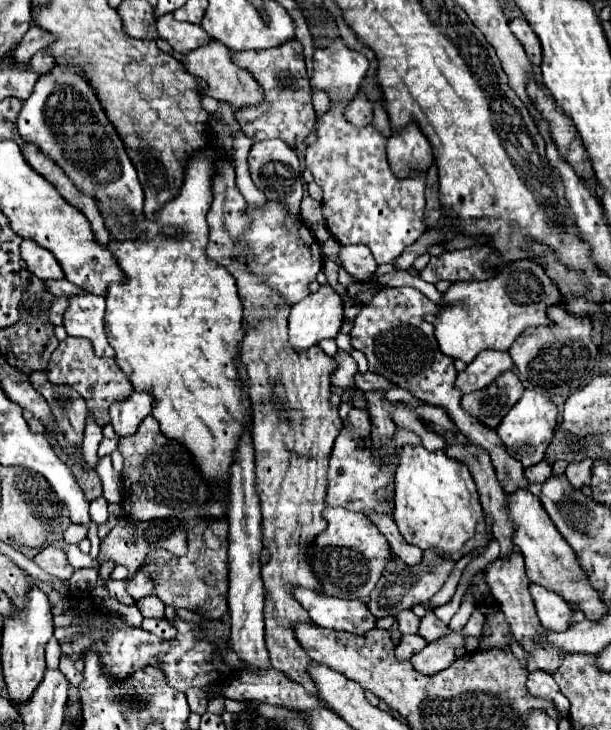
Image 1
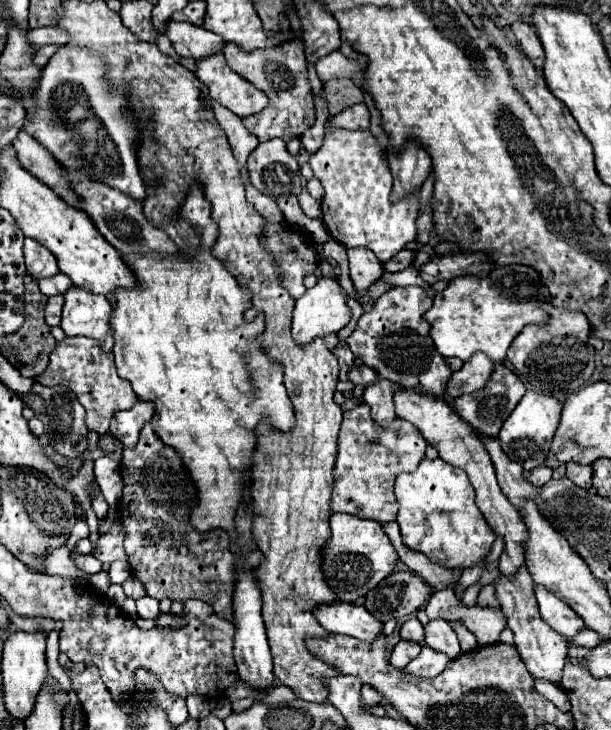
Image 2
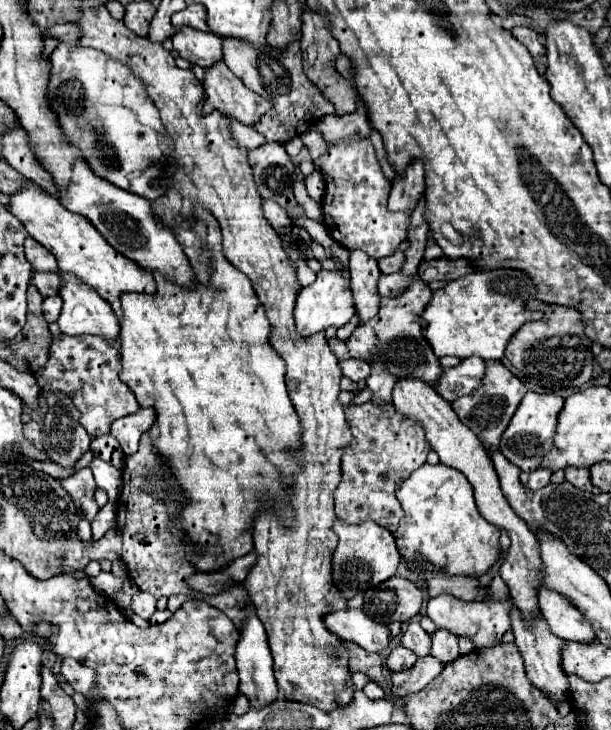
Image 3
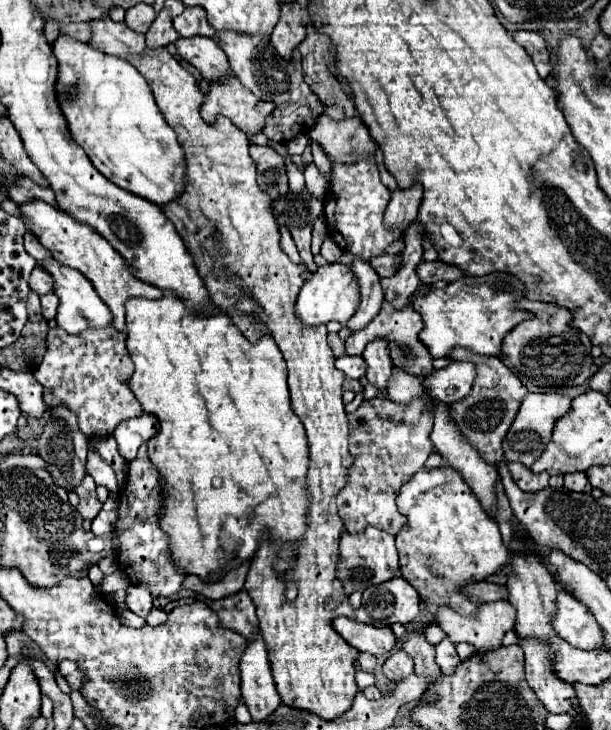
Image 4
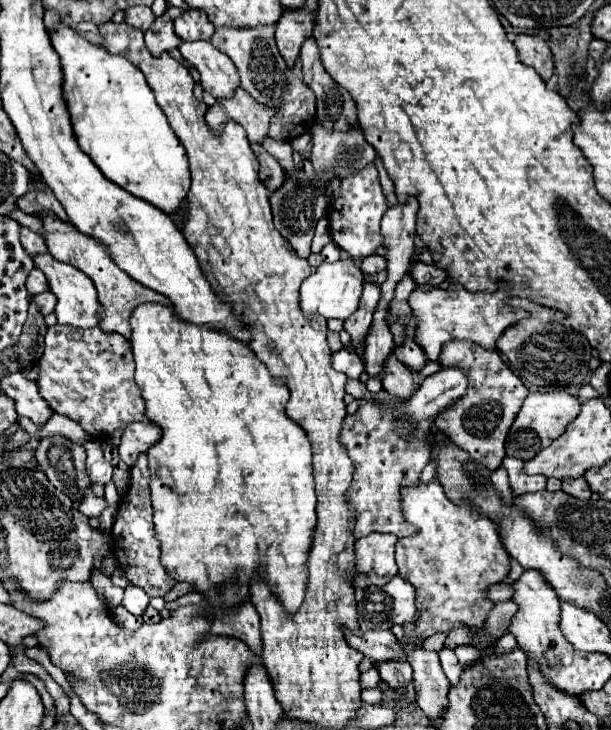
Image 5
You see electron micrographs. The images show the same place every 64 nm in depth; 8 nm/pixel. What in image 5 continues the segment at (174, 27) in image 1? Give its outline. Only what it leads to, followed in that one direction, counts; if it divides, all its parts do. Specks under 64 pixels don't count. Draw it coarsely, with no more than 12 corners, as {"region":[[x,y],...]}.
{"region":[[210,40],[182,42],[178,50],[200,72],[214,98],[234,94],[236,66]]}

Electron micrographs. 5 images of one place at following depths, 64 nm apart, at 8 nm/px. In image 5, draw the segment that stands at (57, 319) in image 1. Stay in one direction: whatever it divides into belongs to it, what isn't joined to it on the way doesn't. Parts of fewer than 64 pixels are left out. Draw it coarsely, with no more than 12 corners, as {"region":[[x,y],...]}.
{"region":[[52,292],[34,296],[44,316],[54,312],[56,296]]}

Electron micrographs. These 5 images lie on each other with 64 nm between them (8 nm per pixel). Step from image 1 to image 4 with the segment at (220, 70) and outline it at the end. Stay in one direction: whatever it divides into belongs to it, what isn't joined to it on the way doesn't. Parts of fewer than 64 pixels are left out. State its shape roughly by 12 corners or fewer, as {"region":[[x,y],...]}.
{"region":[[234,74],[210,82],[200,114],[228,116],[244,132],[260,132],[274,110]]}

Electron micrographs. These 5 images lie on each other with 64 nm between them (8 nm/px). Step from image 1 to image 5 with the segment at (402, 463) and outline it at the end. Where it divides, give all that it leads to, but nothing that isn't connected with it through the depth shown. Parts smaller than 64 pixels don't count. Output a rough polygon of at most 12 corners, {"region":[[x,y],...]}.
{"region":[[438,478],[402,488],[396,544],[416,634],[480,628],[510,556]]}

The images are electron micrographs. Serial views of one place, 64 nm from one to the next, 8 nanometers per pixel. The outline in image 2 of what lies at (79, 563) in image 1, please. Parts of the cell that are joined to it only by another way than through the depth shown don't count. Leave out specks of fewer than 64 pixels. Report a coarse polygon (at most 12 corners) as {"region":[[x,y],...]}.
{"region":[[78,550],[70,554],[76,568],[88,574],[102,570],[102,562],[92,554],[80,554]]}

